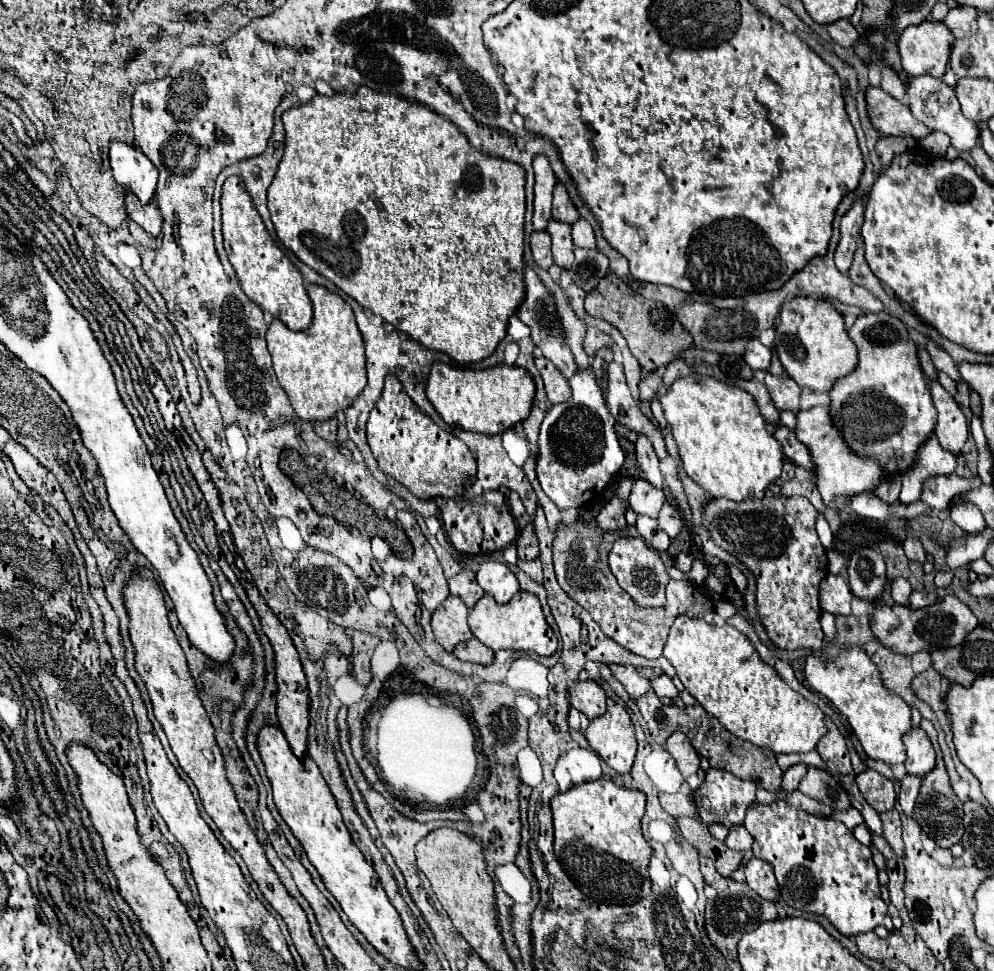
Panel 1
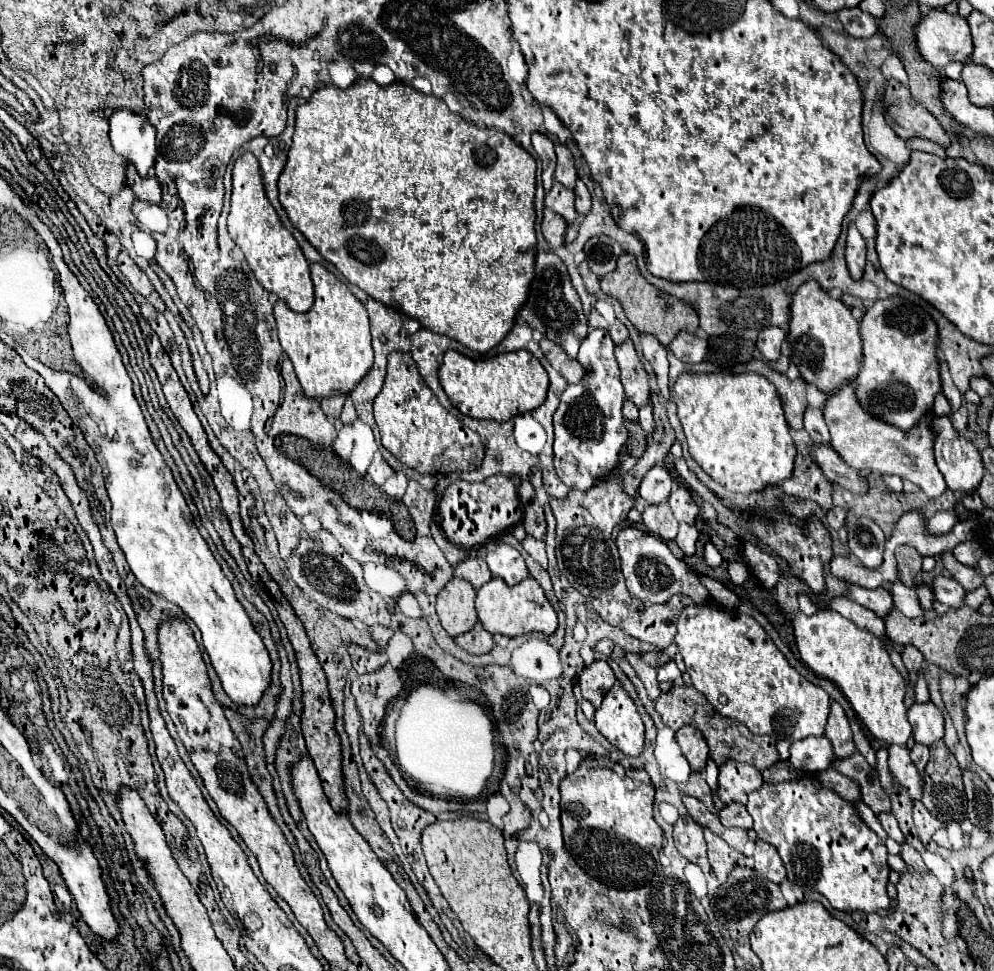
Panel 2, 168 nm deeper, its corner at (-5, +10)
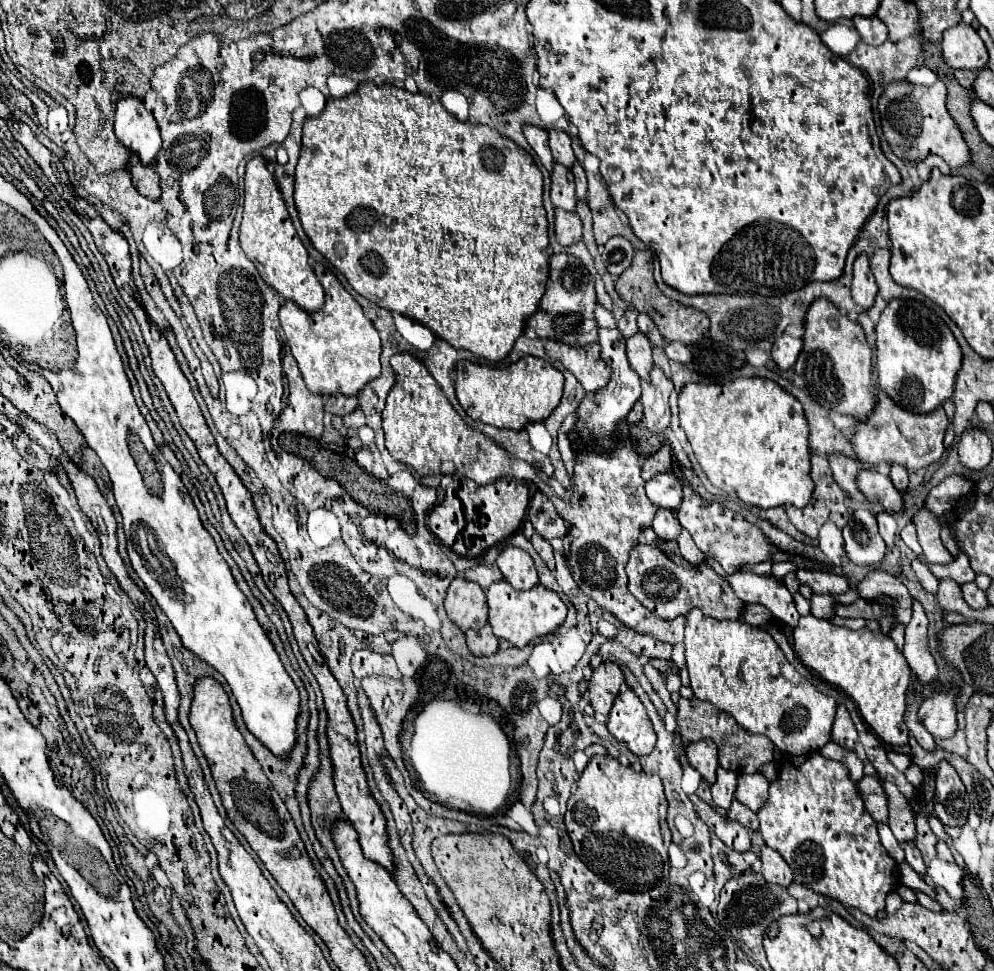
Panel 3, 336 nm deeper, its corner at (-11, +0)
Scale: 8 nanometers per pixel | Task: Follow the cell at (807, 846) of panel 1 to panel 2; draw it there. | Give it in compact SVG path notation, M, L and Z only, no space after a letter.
M798 779L790 783L764 783L758 791L750 793L746 803L748 813L754 819L754 831L758 839L774 845L784 861L788 871L788 881L796 887L818 891L824 895L834 909L840 911L864 911L878 913L890 909L890 899L886 895L886 883L890 867L886 863L886 845L884 841L856 817L850 801L842 799L834 791L816 787L812 779Z

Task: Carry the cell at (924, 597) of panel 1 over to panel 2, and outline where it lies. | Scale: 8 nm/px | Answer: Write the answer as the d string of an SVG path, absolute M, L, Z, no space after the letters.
M938 575L938 577L934 579L932 591L934 591L936 601L940 601L940 603L944 603L944 605L948 605L948 607L960 607L962 599L964 599L964 595L966 595L966 591L962 589L960 583L956 583L956 581L950 579L950 577L942 577L942 575Z

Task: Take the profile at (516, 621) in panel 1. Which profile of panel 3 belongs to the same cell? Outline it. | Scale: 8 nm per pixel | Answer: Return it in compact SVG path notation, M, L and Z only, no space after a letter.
M502 579L488 587L486 597L488 597L488 609L490 609L488 623L492 625L494 635L510 641L514 647L520 647L520 649L526 647L532 639L542 637L542 635L554 631L556 627L560 627L566 617L564 601L554 591L550 591L542 585L536 585L528 591L516 591L516 589L512 589L512 585L508 581Z

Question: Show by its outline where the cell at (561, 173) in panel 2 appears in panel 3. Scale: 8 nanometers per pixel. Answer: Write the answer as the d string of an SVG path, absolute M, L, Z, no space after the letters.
M548 129L548 137L550 137L550 149L552 149L554 159L558 163L564 163L566 167L572 167L576 157L574 157L574 151L570 147L568 133L560 131L560 129Z

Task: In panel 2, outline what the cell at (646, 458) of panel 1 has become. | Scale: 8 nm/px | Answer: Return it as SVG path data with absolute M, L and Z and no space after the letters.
M650 403L640 409L640 419L638 421L640 421L640 425L642 425L642 429L644 429L646 435L654 433L654 419L652 419L652 407L650 407Z

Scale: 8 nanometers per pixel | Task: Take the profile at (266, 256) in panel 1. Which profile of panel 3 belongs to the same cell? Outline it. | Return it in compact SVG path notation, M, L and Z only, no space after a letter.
M256 155L246 165L246 201L240 225L240 245L248 259L258 267L262 279L282 297L298 303L306 311L318 311L324 305L324 291L308 263L308 251L296 235L284 197L262 155Z

